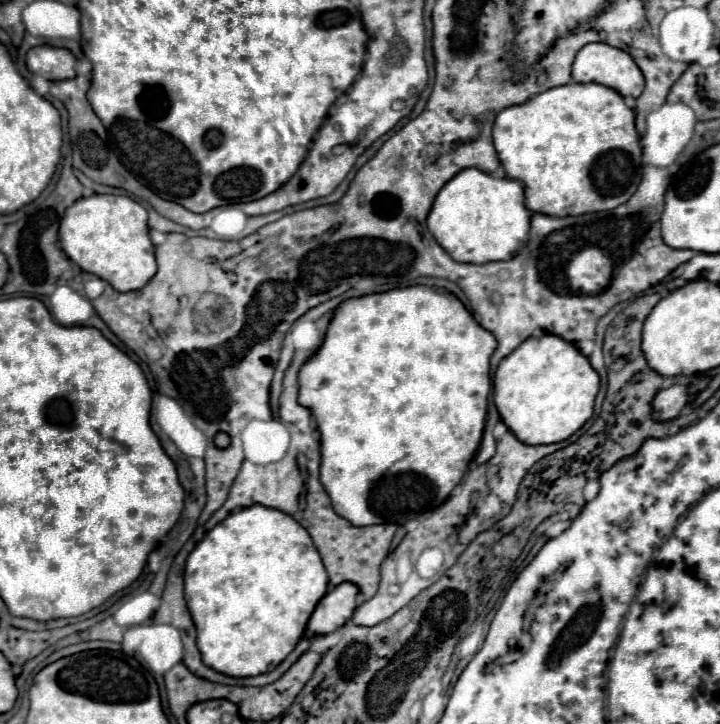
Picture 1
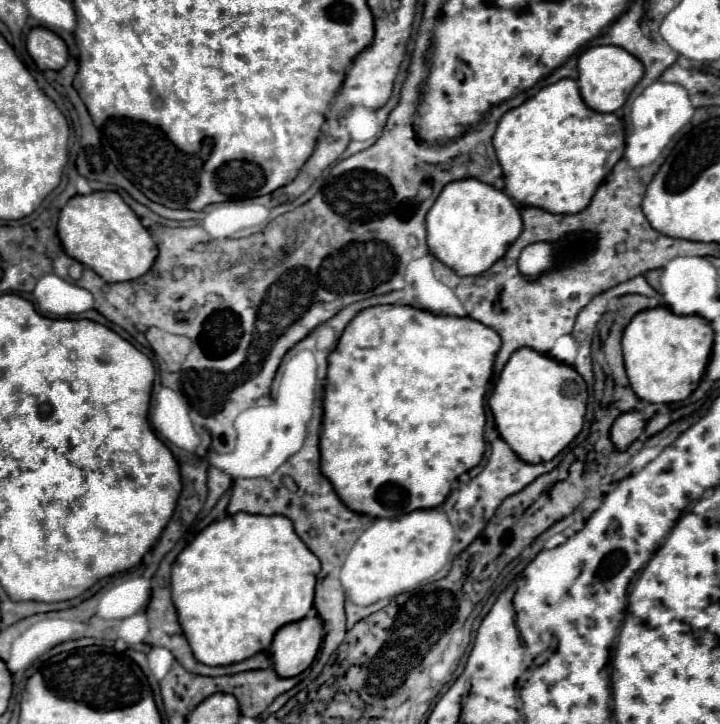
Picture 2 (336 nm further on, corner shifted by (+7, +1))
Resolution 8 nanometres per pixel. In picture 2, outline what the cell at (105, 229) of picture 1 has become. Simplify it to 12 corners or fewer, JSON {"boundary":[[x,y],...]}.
{"boundary":[[117,192],[73,196],[57,232],[105,282],[143,276],[157,246]]}

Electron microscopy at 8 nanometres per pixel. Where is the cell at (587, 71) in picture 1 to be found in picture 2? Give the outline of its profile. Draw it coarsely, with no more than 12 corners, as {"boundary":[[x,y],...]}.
{"boundary":[[619,46],[579,56],[579,92],[597,112],[617,112],[643,76]]}

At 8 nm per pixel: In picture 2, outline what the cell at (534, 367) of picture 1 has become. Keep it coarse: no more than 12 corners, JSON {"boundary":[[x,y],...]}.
{"boundary":[[531,348],[489,406],[523,462],[553,460],[583,428],[585,380]]}

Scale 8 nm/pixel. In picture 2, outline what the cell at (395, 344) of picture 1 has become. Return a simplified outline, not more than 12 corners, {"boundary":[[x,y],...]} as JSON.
{"boundary":[[359,312],[329,356],[321,470],[373,518],[485,452],[499,334]]}

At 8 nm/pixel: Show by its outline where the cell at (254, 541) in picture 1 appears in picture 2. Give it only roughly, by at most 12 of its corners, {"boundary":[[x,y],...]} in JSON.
{"boundary":[[233,514],[171,568],[193,656],[241,662],[311,614],[319,558]]}

